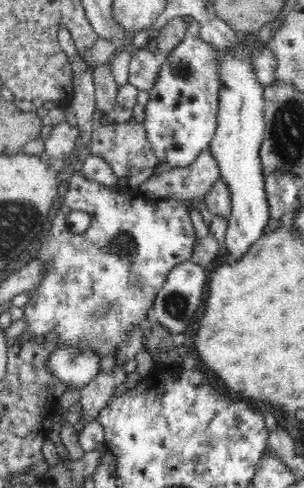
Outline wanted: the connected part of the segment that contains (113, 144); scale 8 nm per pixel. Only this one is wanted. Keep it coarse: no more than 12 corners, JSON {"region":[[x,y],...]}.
{"region":[[135,121],[93,124],[90,152],[116,177],[158,169]]}

